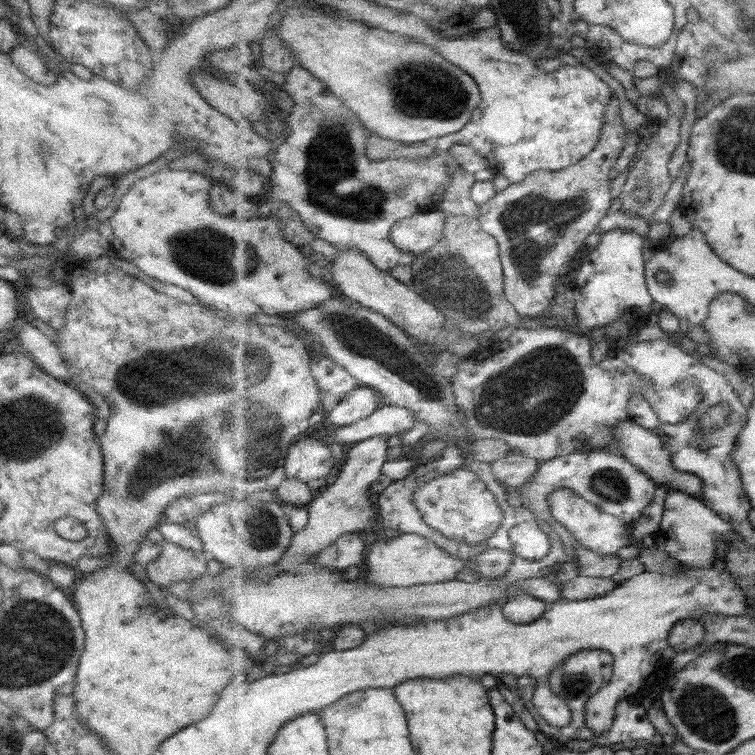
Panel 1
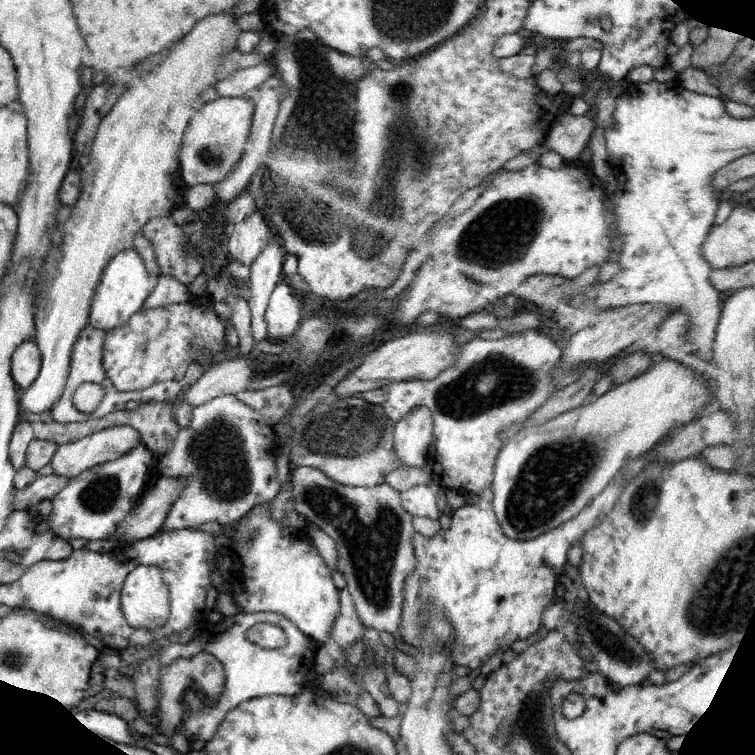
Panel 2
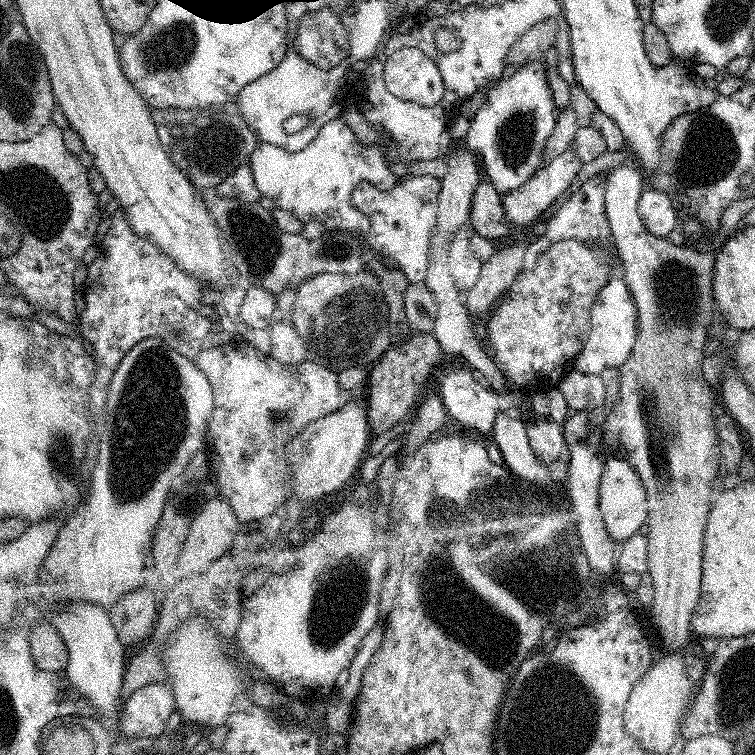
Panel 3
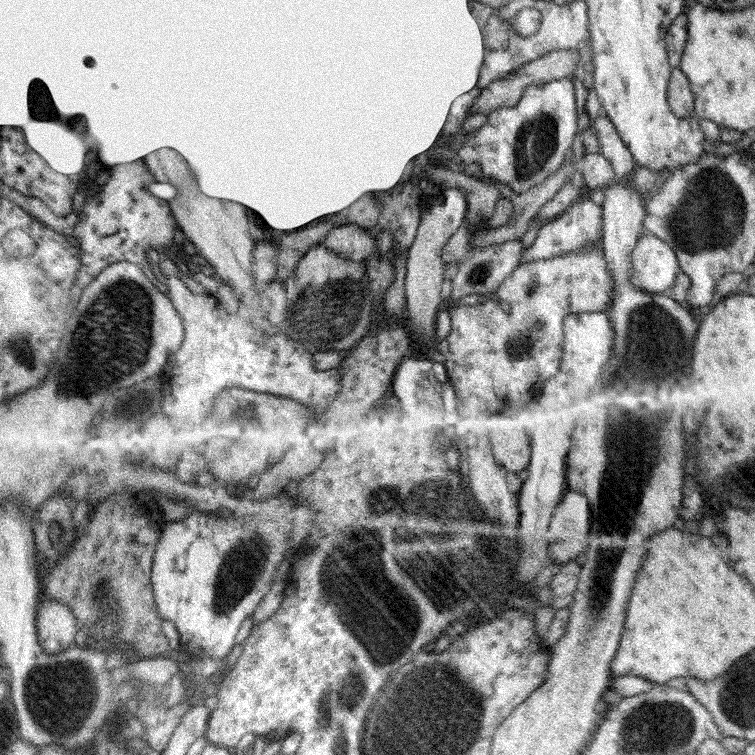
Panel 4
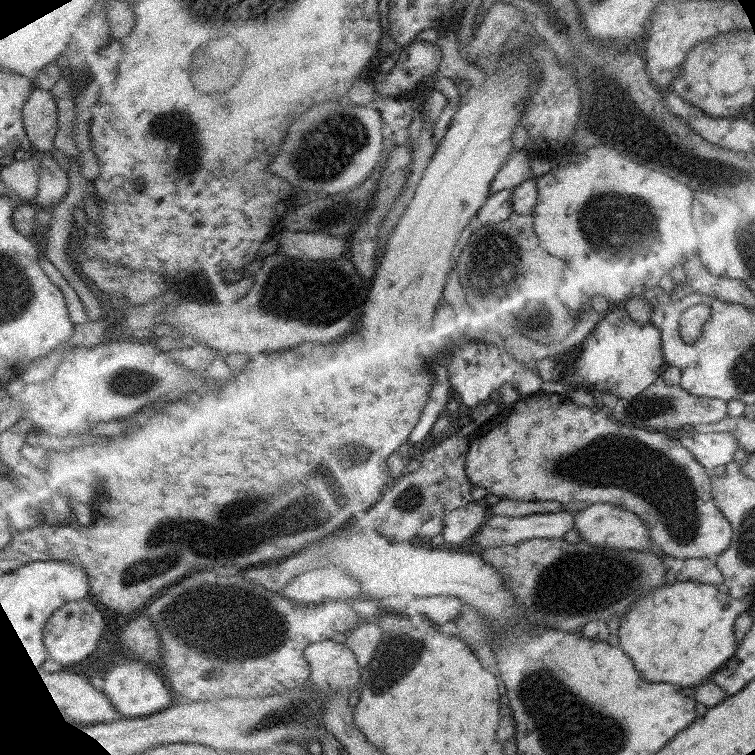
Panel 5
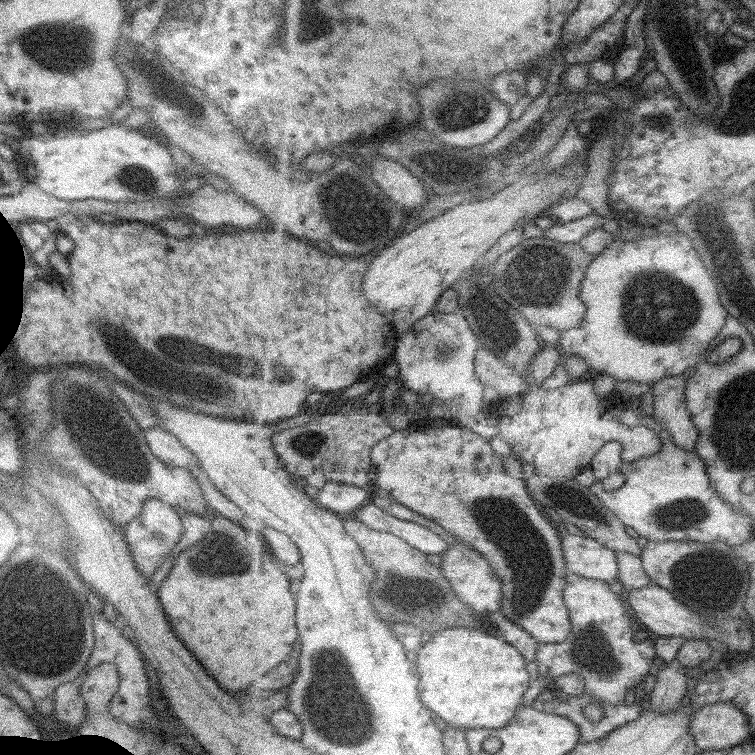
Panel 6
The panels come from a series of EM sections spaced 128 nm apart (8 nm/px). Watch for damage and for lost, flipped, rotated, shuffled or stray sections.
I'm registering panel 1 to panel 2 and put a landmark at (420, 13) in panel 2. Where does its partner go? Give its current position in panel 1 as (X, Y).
(44, 416)

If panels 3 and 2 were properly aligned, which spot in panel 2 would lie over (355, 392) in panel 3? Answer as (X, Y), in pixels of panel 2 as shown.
(371, 383)

